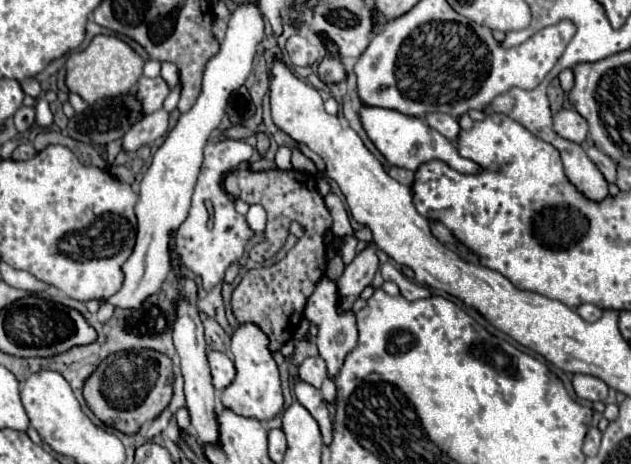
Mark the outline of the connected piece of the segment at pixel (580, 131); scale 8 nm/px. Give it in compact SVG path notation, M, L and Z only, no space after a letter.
M559 110L553 116L553 130L565 140L581 144L589 132L589 126L577 110Z

